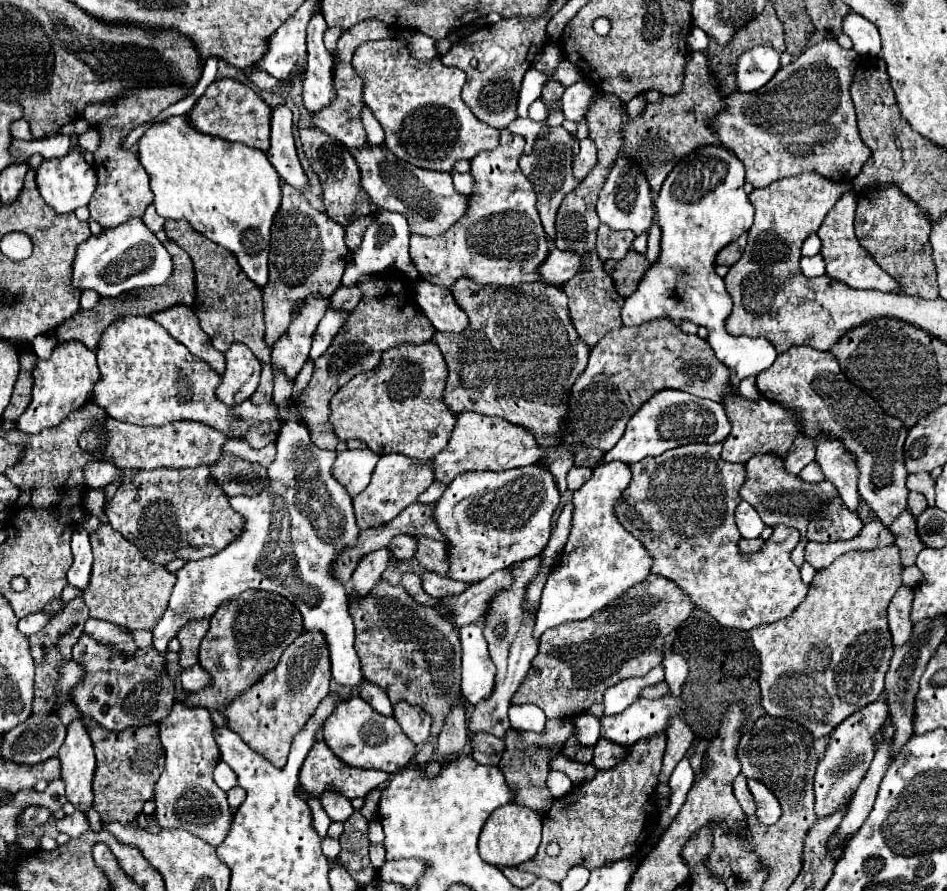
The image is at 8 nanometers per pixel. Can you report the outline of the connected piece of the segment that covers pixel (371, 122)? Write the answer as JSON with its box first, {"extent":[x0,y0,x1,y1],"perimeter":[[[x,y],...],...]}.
{"extent":[363,107,383,147],"perimeter":[[[367,107],[363,109],[363,123],[365,123],[369,147],[379,147],[379,145],[383,145],[383,129],[381,129],[381,125],[375,121],[373,113],[371,113]]]}

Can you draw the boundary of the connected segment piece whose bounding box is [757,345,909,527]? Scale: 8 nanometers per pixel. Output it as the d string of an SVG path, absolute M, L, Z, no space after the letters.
M807 345L787 349L769 369L757 375L757 389L763 397L785 403L789 409L797 409L803 417L807 435L815 435L823 429L833 437L841 437L845 447L857 457L859 495L885 527L907 509L909 491L905 487L907 471L903 465L903 443L907 431L901 421L889 419L889 415L885 415L869 395L845 379L837 359L829 351L817 351Z

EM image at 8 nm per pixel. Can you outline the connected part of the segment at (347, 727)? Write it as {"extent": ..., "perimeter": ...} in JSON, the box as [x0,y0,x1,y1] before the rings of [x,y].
{"extent":[323,695,417,775],"perimeter":[[[351,695],[337,707],[337,711],[333,711],[333,715],[323,725],[323,737],[329,749],[341,761],[365,769],[379,769],[389,775],[405,769],[417,753],[415,743],[401,731],[401,725],[395,721],[395,717],[385,717],[377,713],[359,695]]]}

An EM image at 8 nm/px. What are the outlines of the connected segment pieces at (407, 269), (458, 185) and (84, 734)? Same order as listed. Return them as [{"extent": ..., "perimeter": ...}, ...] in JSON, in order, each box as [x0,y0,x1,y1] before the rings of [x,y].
[{"extent":[341,209,419,285],"perimeter":[[[377,209],[373,219],[375,221],[363,233],[361,245],[349,253],[347,267],[345,267],[341,283],[343,285],[355,285],[359,281],[359,277],[373,275],[373,273],[383,273],[387,269],[399,269],[399,271],[407,273],[409,279],[413,279],[413,281],[419,279],[419,273],[417,273],[417,269],[413,267],[413,263],[409,259],[409,227],[407,227],[407,219],[403,219],[403,215],[395,215],[393,211],[385,211],[385,209]]]},{"extent":[451,171,475,197],"perimeter":[[[453,171],[451,175],[453,175],[455,189],[457,189],[461,195],[469,197],[469,195],[473,193],[473,187],[475,187],[475,179],[473,179],[473,175],[471,175],[471,173],[457,173],[457,171]]]},{"extent":[59,719,95,811],"perimeter":[[[75,719],[67,727],[67,739],[59,749],[61,779],[67,785],[67,799],[85,811],[93,803],[91,781],[95,773],[95,753],[89,731],[81,719]]]}]

